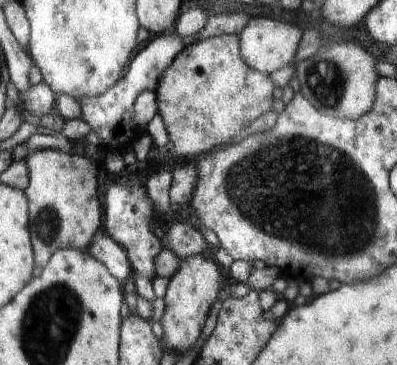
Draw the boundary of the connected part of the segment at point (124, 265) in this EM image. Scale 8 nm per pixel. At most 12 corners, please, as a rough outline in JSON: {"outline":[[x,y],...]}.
{"outline":[[108,235],[88,248],[119,282],[131,276],[125,249]]}

